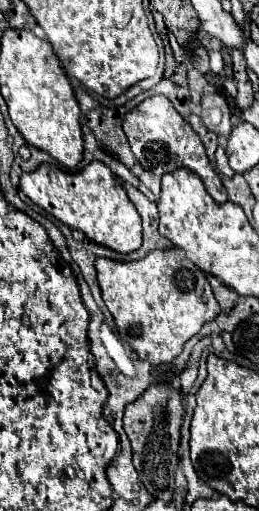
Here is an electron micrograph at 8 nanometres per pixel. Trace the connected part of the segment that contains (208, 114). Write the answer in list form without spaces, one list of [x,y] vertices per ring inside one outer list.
[[[218,92],[204,94],[200,106],[202,106],[200,118],[202,118],[204,126],[210,132],[228,138],[230,136],[230,130],[232,130],[232,112],[228,108],[224,96],[218,94]]]

